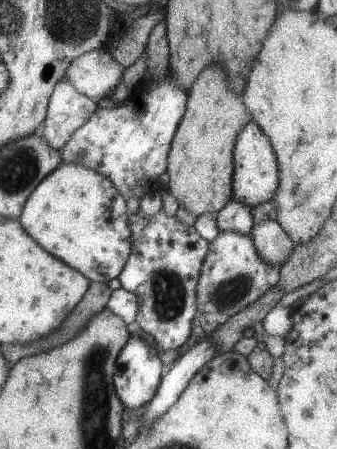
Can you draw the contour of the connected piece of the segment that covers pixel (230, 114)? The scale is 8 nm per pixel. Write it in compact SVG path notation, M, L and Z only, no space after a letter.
M218 64L202 70L187 95L185 114L176 128L168 154L166 176L170 180L166 188L177 199L178 206L198 218L204 213L218 214L234 199L236 134L253 118L242 102L242 93L236 94L228 88L226 72Z

